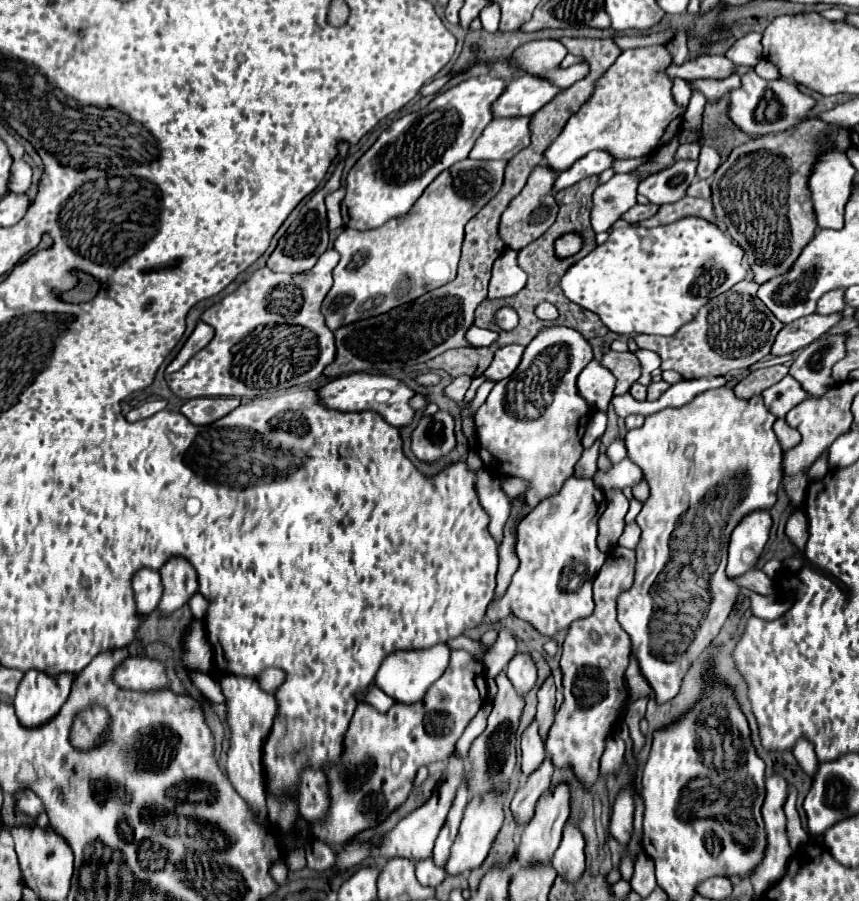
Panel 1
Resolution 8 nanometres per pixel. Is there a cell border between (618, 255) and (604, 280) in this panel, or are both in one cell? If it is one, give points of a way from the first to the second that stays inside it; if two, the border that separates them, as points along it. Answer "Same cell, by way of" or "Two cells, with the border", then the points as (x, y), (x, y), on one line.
Same cell, by way of (617, 271)

